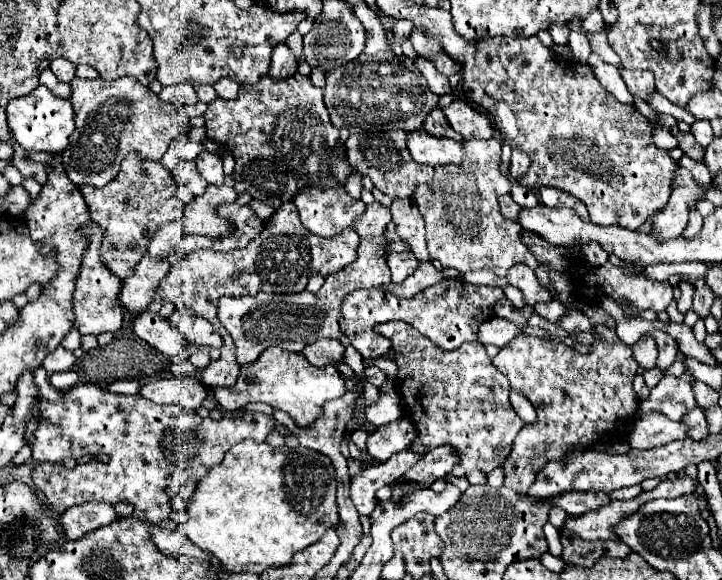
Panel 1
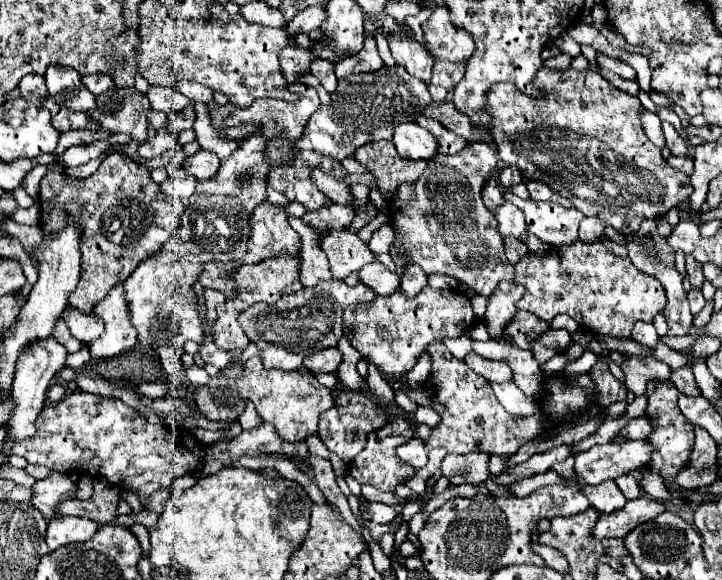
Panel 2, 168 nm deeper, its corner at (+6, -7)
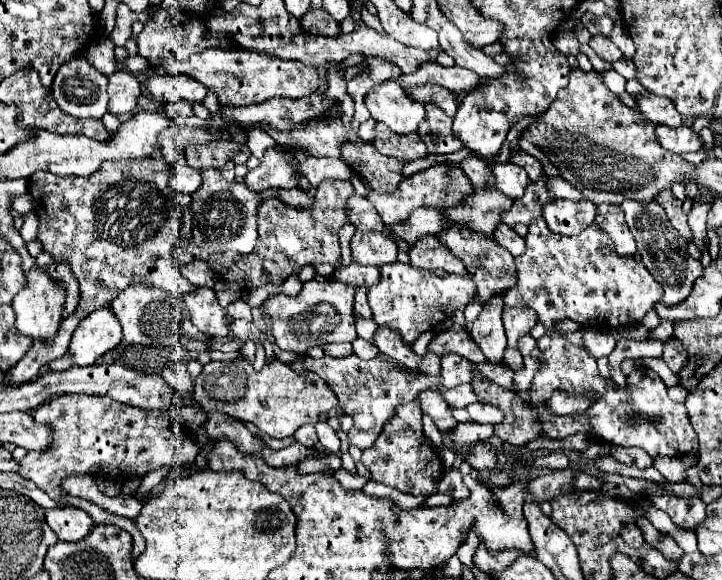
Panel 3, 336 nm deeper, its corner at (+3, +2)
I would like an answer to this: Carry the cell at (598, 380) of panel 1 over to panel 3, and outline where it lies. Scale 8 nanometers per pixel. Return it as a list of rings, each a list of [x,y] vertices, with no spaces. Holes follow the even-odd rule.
[[[452,326],[450,330],[438,334],[438,340],[432,340],[428,350],[438,354],[438,356],[454,352],[454,354],[458,354],[474,364],[486,362],[486,356],[480,352],[476,342],[472,338],[468,338],[468,330],[460,328],[460,326]]]

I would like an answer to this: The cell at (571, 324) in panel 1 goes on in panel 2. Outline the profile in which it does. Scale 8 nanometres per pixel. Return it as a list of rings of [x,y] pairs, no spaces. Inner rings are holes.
[[[549,329],[545,335],[537,337],[537,341],[531,341],[531,343],[529,343],[529,351],[533,353],[535,361],[543,367],[545,361],[549,361],[549,359],[555,355],[553,349],[555,349],[557,345],[559,345],[559,347],[567,347],[569,341],[571,341],[571,335],[569,335],[565,329],[557,329],[557,331]]]

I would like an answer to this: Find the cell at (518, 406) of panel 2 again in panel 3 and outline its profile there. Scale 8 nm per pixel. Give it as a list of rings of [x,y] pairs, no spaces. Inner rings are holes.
[[[446,354],[442,356],[442,376],[416,376],[412,372],[408,372],[408,368],[396,364],[394,360],[388,360],[388,356],[376,356],[374,360],[360,360],[358,356],[346,356],[346,358],[310,358],[306,356],[304,362],[294,362],[292,364],[298,372],[300,370],[310,370],[316,372],[338,396],[340,400],[340,408],[354,418],[354,426],[348,432],[348,442],[350,446],[356,446],[360,450],[366,450],[374,444],[374,440],[378,438],[382,426],[394,416],[396,406],[416,400],[422,390],[434,386],[434,384],[444,384],[444,386],[458,386],[458,384],[466,384],[470,382],[470,372],[472,370],[480,370],[486,378],[490,378],[492,382],[518,392],[514,388],[514,370],[508,368],[506,364],[492,364],[492,362],[484,362],[484,364],[472,364],[468,360],[462,360],[456,354]]]

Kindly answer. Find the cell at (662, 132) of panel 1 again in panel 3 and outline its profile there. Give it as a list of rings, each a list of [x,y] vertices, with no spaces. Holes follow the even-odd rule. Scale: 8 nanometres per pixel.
[[[606,70],[604,78],[608,80],[608,88],[612,88],[618,96],[626,92],[626,78],[620,76],[616,70]]]

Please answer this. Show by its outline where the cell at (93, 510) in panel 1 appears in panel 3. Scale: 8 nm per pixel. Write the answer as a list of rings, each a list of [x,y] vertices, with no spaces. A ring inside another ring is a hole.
[[[66,506],[56,510],[46,510],[46,520],[48,520],[48,526],[56,532],[56,536],[68,542],[82,540],[94,528],[92,516],[80,508]]]

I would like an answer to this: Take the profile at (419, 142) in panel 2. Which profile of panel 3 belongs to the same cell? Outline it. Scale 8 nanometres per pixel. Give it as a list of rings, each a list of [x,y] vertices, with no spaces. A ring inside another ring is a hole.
[[[394,80],[376,84],[366,94],[366,106],[374,120],[384,122],[396,134],[416,132],[426,120],[424,106],[410,100]]]

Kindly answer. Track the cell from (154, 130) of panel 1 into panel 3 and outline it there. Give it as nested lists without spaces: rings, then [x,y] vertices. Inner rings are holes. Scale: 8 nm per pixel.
[[[114,72],[108,80],[110,94],[110,112],[114,116],[124,116],[136,110],[136,102],[140,92],[140,82],[136,76],[128,72]]]

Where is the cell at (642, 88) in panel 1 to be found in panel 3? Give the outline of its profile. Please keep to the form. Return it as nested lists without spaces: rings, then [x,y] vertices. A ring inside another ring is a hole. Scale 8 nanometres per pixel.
[[[592,36],[590,40],[590,46],[592,50],[606,62],[616,62],[616,60],[622,60],[622,52],[610,42],[610,38],[606,36]]]

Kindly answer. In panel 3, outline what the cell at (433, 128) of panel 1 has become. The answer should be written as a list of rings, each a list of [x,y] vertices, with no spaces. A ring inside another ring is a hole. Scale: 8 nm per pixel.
[[[434,104],[426,106],[426,122],[418,134],[428,144],[430,154],[450,154],[462,148],[462,142],[452,136],[452,118]]]

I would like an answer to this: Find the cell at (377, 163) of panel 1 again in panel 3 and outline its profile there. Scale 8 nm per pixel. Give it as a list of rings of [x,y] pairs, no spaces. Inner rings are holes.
[[[376,122],[378,136],[372,140],[374,148],[390,158],[398,158],[402,162],[412,162],[418,158],[426,158],[428,150],[424,140],[420,140],[420,134],[414,132],[412,136],[396,136],[396,132],[392,132],[390,128],[384,128],[384,124]]]

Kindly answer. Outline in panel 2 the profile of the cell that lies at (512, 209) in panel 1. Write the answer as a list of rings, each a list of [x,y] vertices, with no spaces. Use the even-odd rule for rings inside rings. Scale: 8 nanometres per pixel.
[[[489,177],[489,181],[485,181],[485,189],[483,189],[483,201],[487,205],[487,209],[495,211],[497,205],[503,205],[505,199],[503,199],[503,193],[499,189],[499,183],[495,177]]]

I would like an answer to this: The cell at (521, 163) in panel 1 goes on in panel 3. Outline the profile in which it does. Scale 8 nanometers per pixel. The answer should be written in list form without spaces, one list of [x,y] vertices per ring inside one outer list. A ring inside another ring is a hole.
[[[514,162],[508,164],[496,164],[494,166],[494,176],[496,176],[496,188],[504,192],[510,198],[520,198],[528,186],[528,176],[524,168],[520,168]]]

